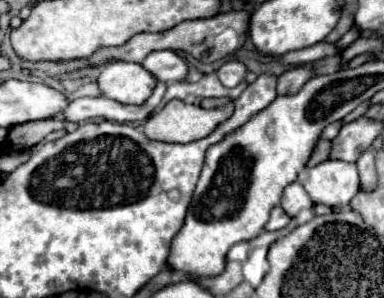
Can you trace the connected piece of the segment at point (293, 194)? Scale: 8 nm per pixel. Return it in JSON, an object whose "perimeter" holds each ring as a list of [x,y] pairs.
{"perimeter":[[[294,181],[290,183],[286,189],[284,189],[284,195],[282,195],[282,209],[290,215],[290,217],[296,217],[302,209],[310,209],[314,203],[312,199],[308,197],[306,189]]]}

